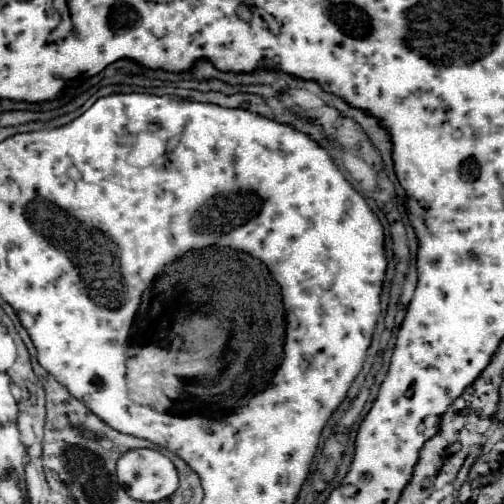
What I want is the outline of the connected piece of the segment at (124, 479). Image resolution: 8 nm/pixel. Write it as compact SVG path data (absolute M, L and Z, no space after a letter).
M130 450L116 464L118 482L130 498L140 502L160 502L178 488L174 464L158 450Z

